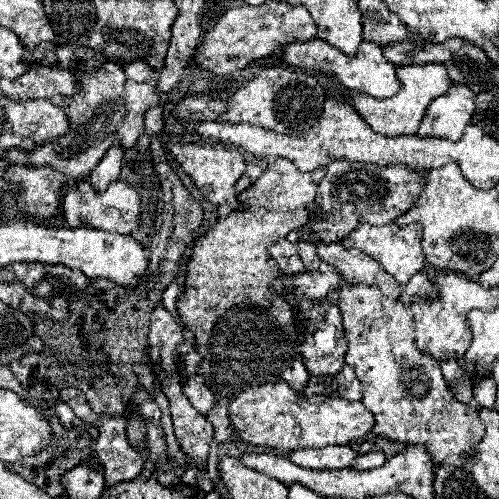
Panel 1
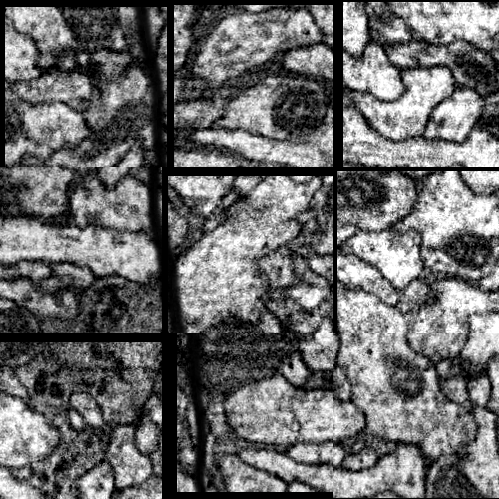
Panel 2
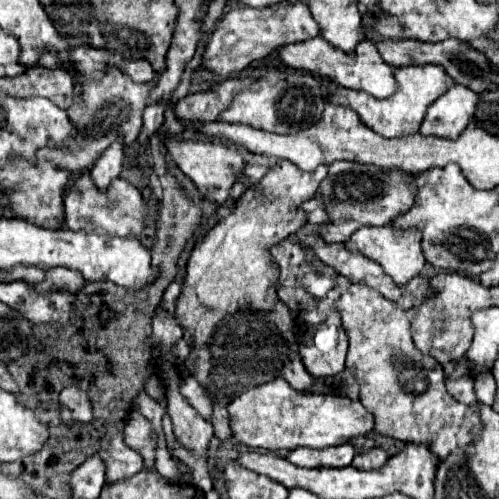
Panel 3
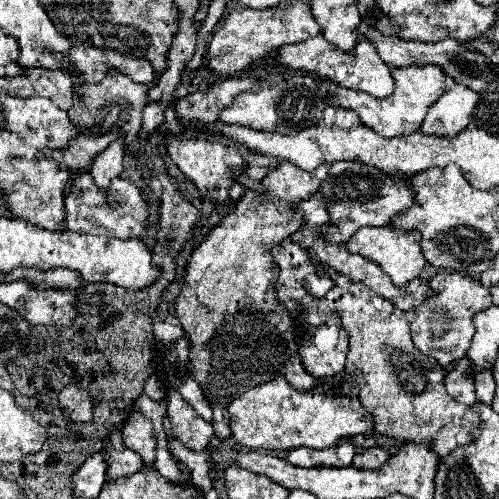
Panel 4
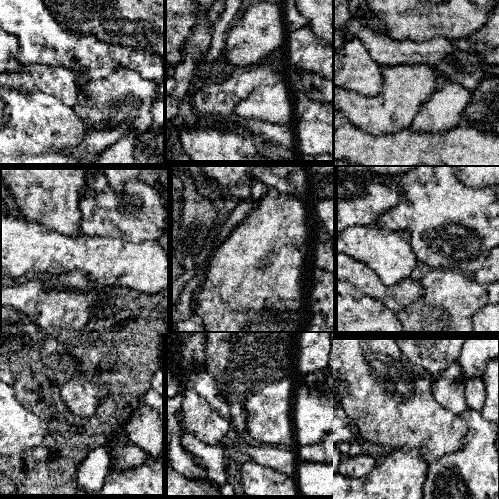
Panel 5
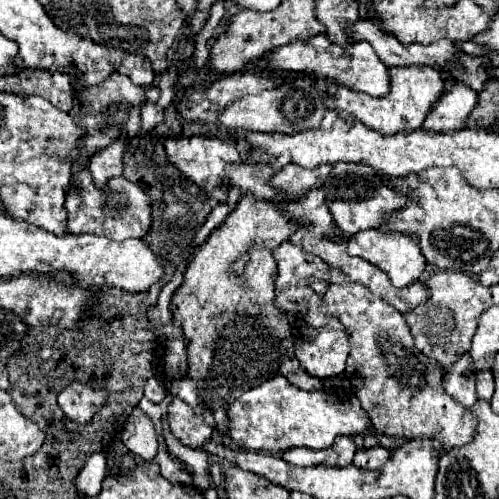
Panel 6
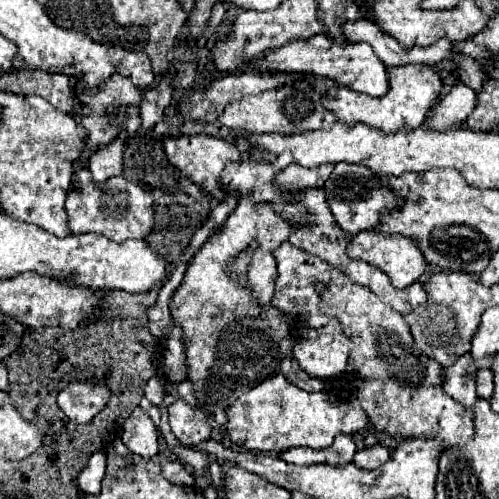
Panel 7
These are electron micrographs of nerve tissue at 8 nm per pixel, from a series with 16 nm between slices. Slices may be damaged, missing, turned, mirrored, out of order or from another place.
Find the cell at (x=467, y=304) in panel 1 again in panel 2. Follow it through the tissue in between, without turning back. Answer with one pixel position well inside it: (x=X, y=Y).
(x=440, y=332)

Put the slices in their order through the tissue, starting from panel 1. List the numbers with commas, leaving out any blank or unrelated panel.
1, 2, 3, 4, 5, 6, 7

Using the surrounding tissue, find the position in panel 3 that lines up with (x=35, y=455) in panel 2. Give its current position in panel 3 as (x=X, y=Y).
(x=26, y=450)

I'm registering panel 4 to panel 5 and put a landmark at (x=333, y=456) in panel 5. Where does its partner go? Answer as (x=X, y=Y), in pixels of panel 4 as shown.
(x=348, y=448)

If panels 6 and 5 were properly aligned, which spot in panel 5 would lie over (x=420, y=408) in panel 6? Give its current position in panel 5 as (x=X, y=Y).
(x=408, y=416)

